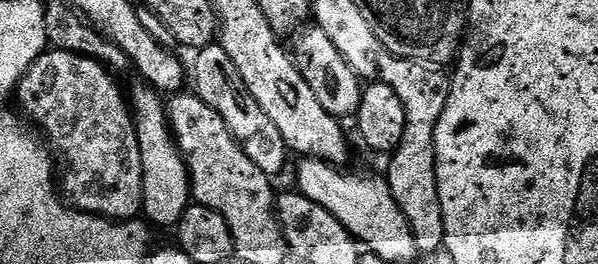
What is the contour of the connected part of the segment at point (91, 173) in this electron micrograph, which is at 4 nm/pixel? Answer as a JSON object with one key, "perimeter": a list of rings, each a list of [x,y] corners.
{"perimeter":[[[49,48],[33,63],[20,81],[18,98],[24,108],[23,116],[33,126],[41,125],[48,132],[47,140],[57,154],[64,156],[68,174],[62,177],[62,193],[67,204],[82,213],[106,217],[109,221],[123,223],[139,218],[144,208],[142,183],[142,155],[136,138],[136,122],[111,69],[92,57],[83,57],[70,51]]]}

